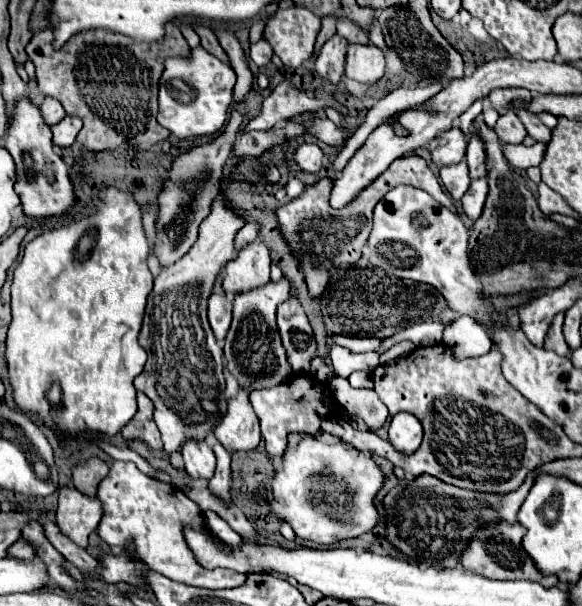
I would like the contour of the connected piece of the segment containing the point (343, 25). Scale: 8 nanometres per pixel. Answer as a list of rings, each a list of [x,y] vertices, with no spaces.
[[[346,17],[338,21],[336,29],[338,29],[336,33],[338,33],[340,37],[344,37],[344,39],[346,39],[348,43],[358,43],[358,35],[360,35],[360,27],[358,27],[358,25],[354,25],[352,21],[348,21]]]

